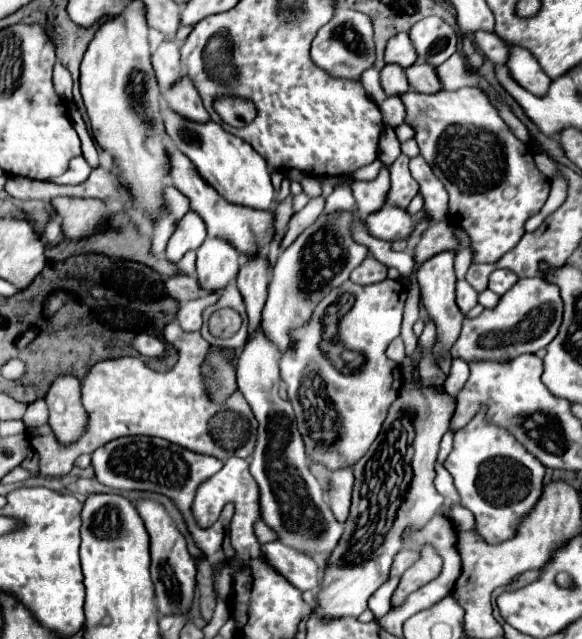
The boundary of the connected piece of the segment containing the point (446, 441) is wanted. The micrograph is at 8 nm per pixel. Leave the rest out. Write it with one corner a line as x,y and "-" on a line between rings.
448,430
441,440
437,462
441,464
445,462
446,458
453,449
453,438
454,434

